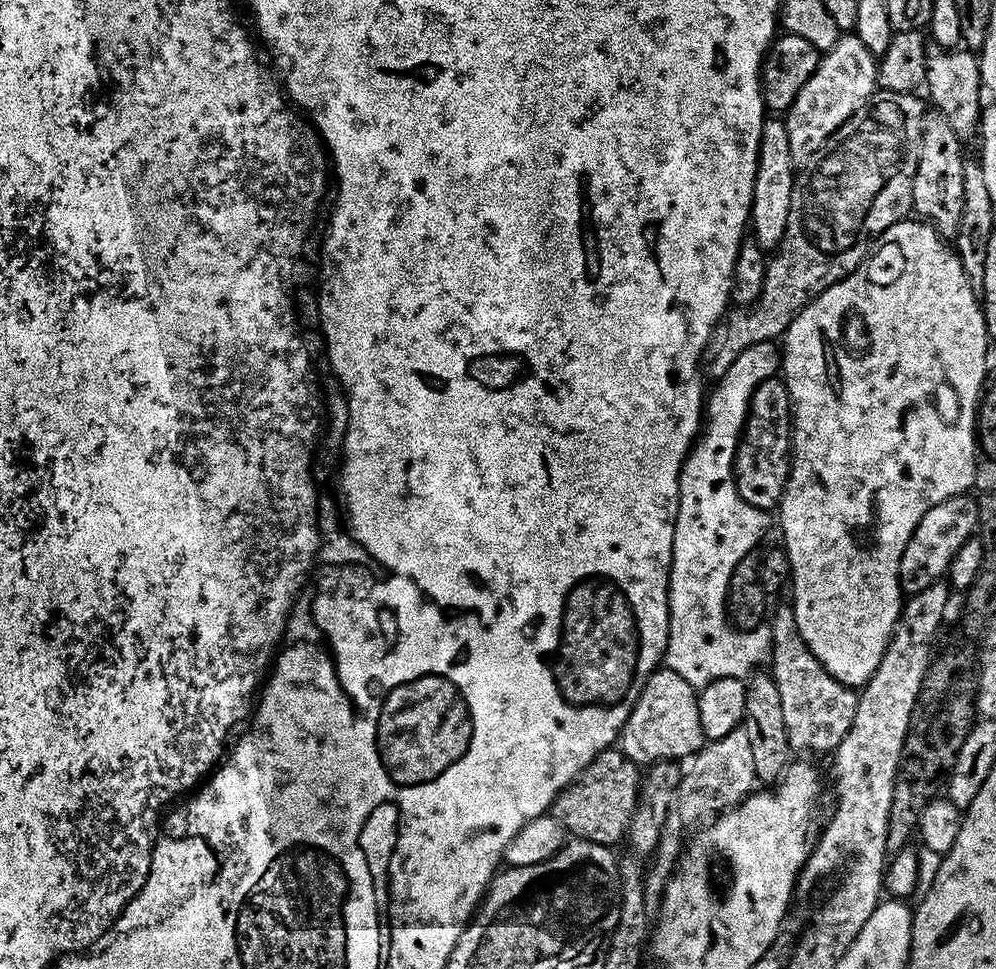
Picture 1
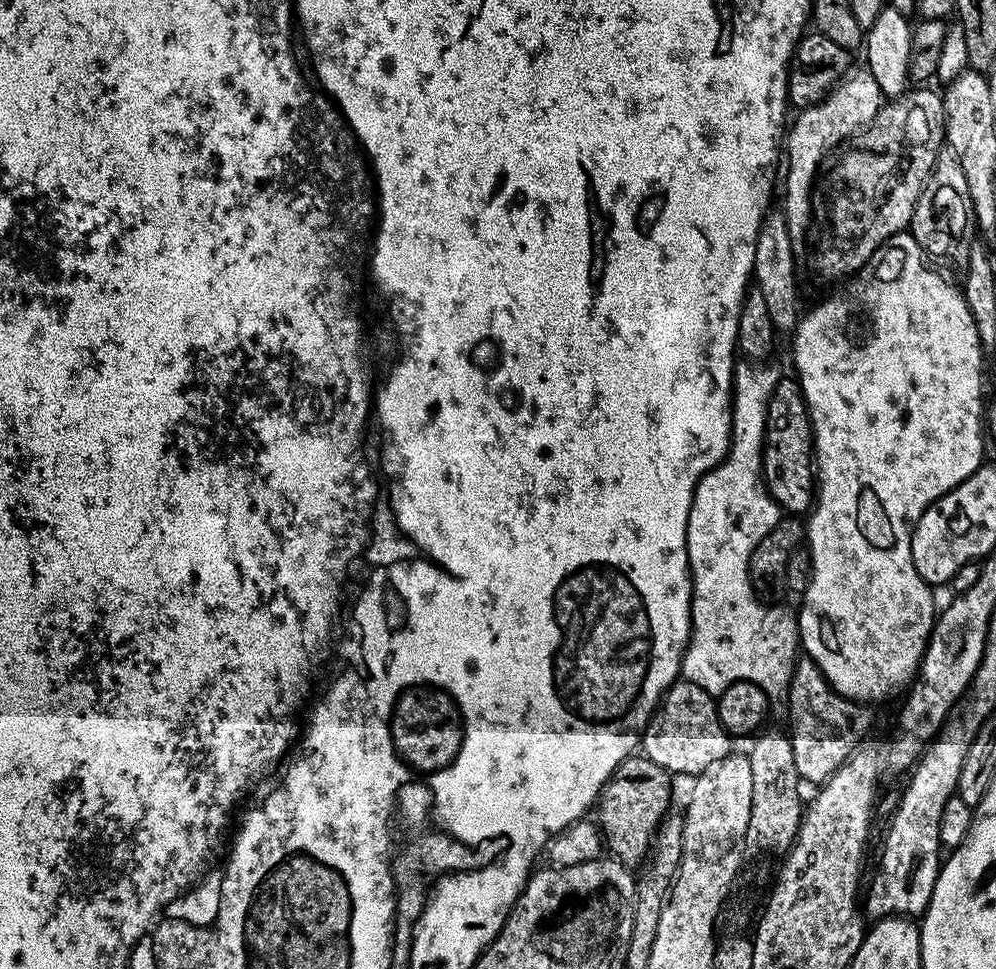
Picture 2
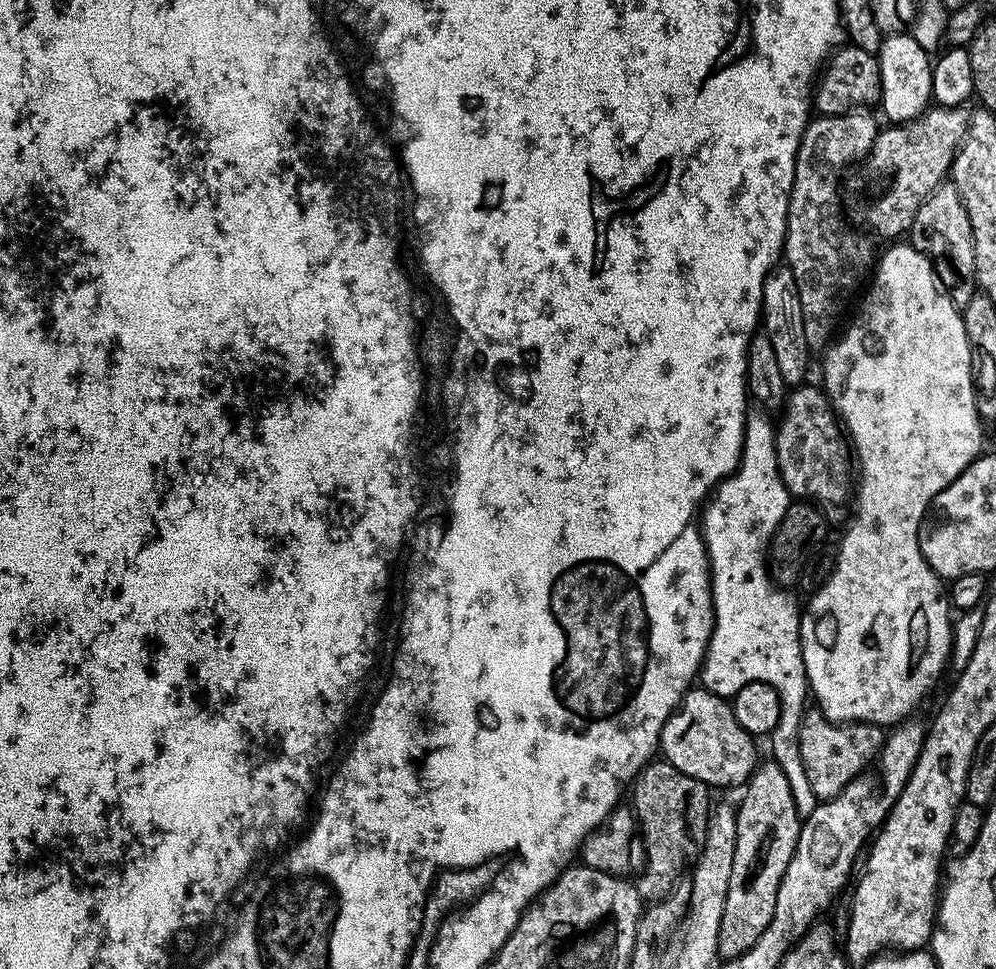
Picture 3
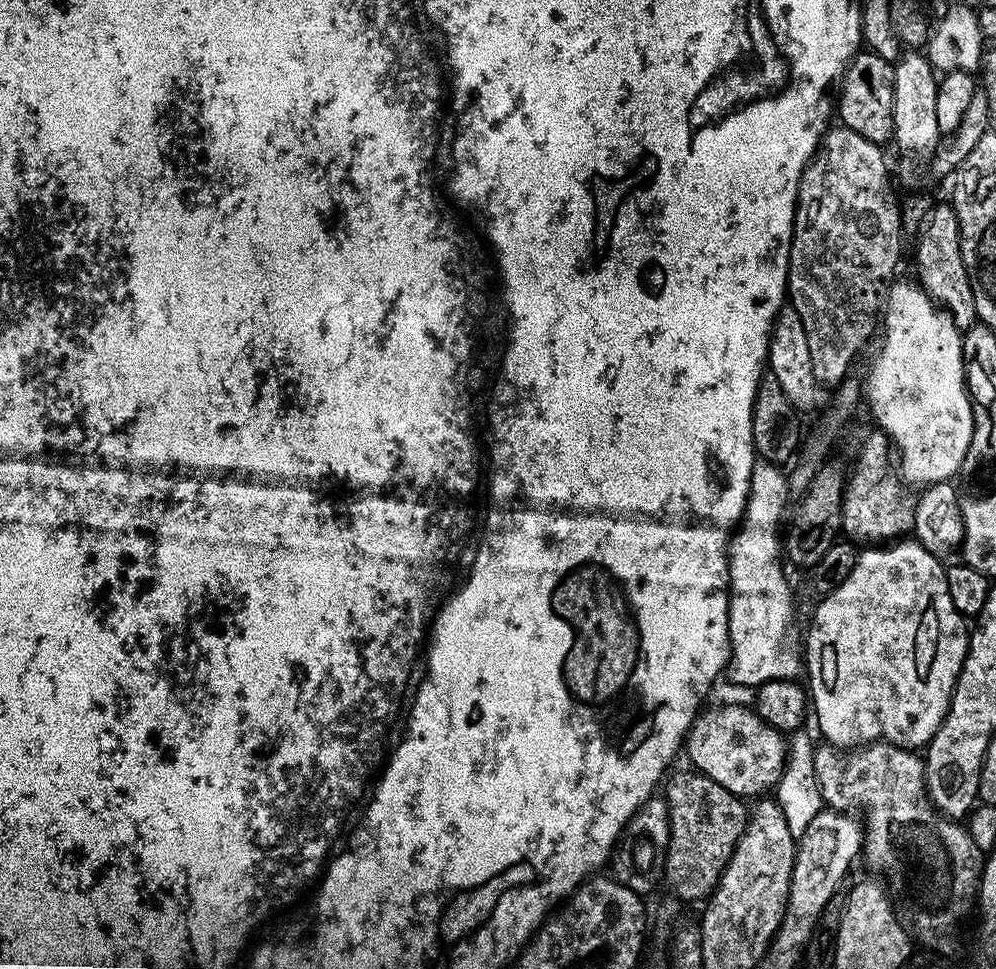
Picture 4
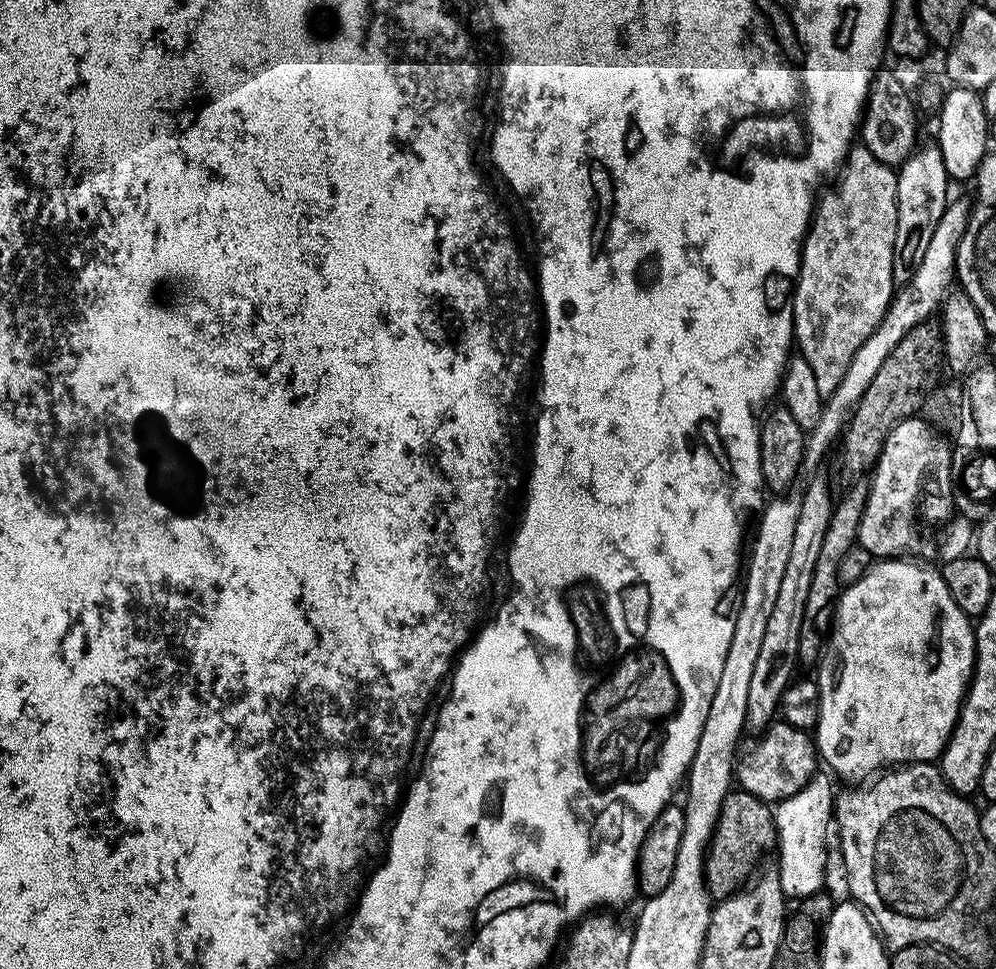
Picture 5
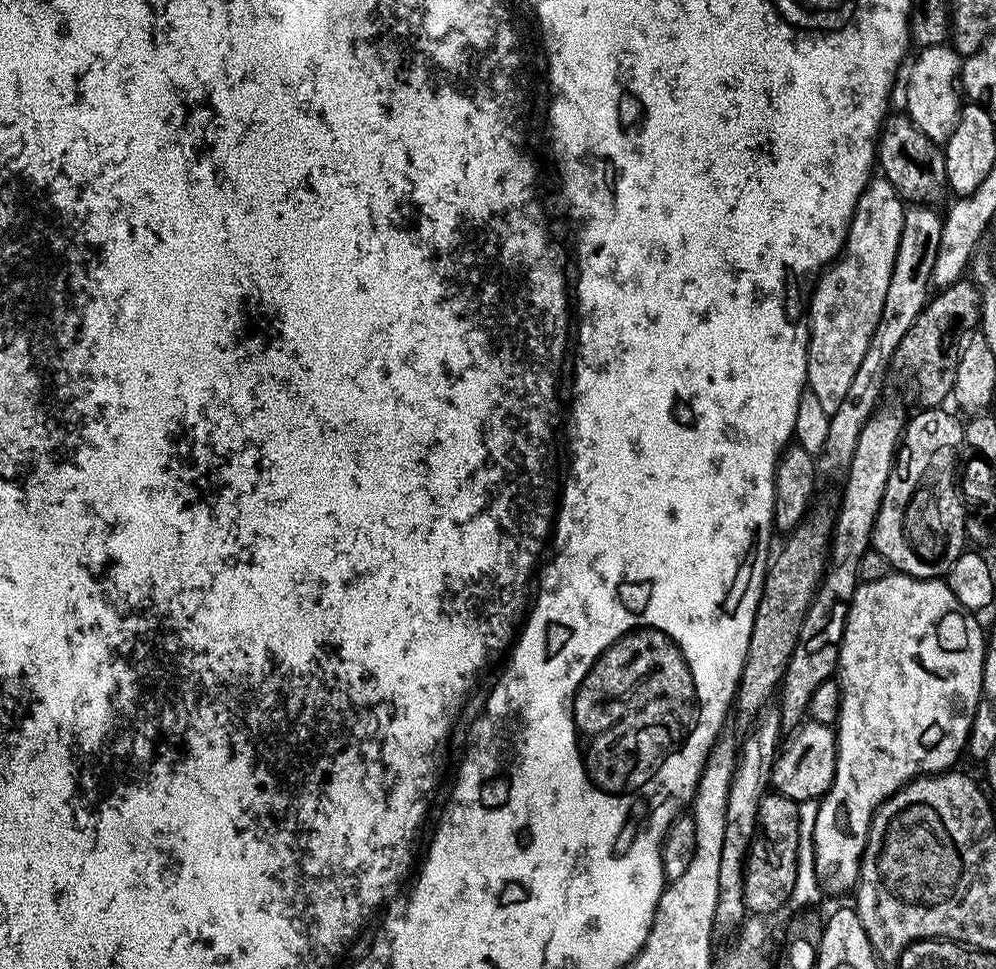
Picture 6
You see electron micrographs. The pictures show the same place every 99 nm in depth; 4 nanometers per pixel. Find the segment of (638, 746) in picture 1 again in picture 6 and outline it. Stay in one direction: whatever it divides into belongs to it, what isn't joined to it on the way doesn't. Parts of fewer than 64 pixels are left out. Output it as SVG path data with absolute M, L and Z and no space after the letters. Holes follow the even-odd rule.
M808 718L789 732L792 733L783 737L776 759L772 762L771 787L787 800L819 801L828 793L836 777L836 729L833 725L820 724L817 720Z

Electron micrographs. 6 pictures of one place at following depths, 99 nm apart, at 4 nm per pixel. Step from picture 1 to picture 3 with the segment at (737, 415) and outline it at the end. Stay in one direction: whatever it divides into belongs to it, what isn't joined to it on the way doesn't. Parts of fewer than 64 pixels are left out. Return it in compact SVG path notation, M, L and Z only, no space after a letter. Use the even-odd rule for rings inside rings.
M758 408L747 413L739 466L716 486L707 501L708 506L706 504L703 507L700 516L701 536L709 564L713 627L704 663L700 665L698 680L708 691L723 697L727 697L730 690L741 688L750 682L766 682L774 686L780 699L780 717L778 726L770 737L771 759L778 766L782 766L782 772L790 782L790 794L794 796L796 813L803 818L814 811L818 803L814 790L810 790L810 782L806 779L806 769L802 766L802 750L798 750L798 734L802 730L802 718L810 704L810 689L801 650L801 605L798 606L795 598L786 593L789 591L778 587L767 572L767 543L792 503L792 497L778 474L775 427L766 415L768 414L765 411Z

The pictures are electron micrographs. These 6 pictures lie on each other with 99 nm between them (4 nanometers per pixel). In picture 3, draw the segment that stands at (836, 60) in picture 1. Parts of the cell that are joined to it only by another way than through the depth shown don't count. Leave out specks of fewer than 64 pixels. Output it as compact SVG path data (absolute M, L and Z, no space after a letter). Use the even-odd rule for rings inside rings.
M849 110L835 116L817 115L809 119L808 129L798 146L782 256L786 267L794 274L794 282L798 282L806 342L812 350L823 349L833 339L840 311L847 306L856 287L865 283L874 260L869 237L859 236L851 228L853 225L842 211L842 196L840 200L835 182L828 177L828 160L840 164L855 156L863 158L871 152L878 125L868 112L871 111Z

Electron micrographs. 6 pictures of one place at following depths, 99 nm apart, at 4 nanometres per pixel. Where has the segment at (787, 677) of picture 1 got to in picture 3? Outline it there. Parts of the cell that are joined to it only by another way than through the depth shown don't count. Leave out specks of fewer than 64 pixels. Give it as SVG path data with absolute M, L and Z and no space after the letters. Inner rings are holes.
M819 710L805 711L802 730L798 734L798 750L802 750L802 766L806 769L806 779L809 780L810 790L814 790L817 801L834 799L879 756L885 739L885 729L879 724L837 722L828 720Z

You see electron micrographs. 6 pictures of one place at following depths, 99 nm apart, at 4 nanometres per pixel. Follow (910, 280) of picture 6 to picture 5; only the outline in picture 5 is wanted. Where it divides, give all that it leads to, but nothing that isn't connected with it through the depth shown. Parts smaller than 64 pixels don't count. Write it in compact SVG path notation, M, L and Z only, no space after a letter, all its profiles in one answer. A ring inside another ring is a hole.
M935 142L921 143L908 157L908 161L899 165L896 172L898 226L894 230L894 285L903 286L910 282L924 261L934 229L938 227L938 221L950 203L948 184L950 185L950 177L946 162L942 162L942 150Z

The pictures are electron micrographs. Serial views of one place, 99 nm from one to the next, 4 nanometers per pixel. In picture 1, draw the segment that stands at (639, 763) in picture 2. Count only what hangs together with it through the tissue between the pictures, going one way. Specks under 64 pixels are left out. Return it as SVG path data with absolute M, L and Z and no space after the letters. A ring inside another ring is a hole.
M619 750L600 752L584 771L557 796L550 812L562 822L565 833L595 844L616 846L625 839L642 779L641 769Z

